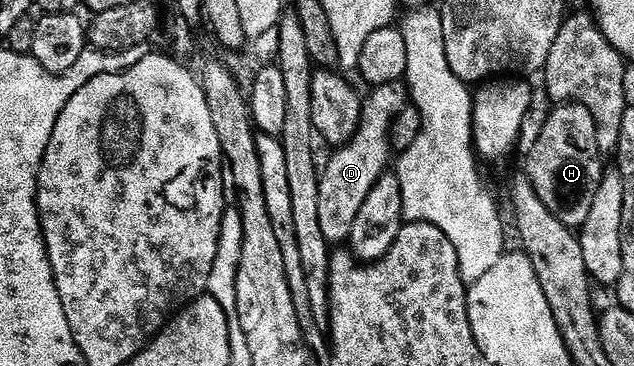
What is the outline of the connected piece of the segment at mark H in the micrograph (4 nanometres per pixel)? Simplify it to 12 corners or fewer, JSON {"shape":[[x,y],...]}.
{"shape":[[555,106],[527,156],[549,214],[582,228],[605,171],[593,114]]}

